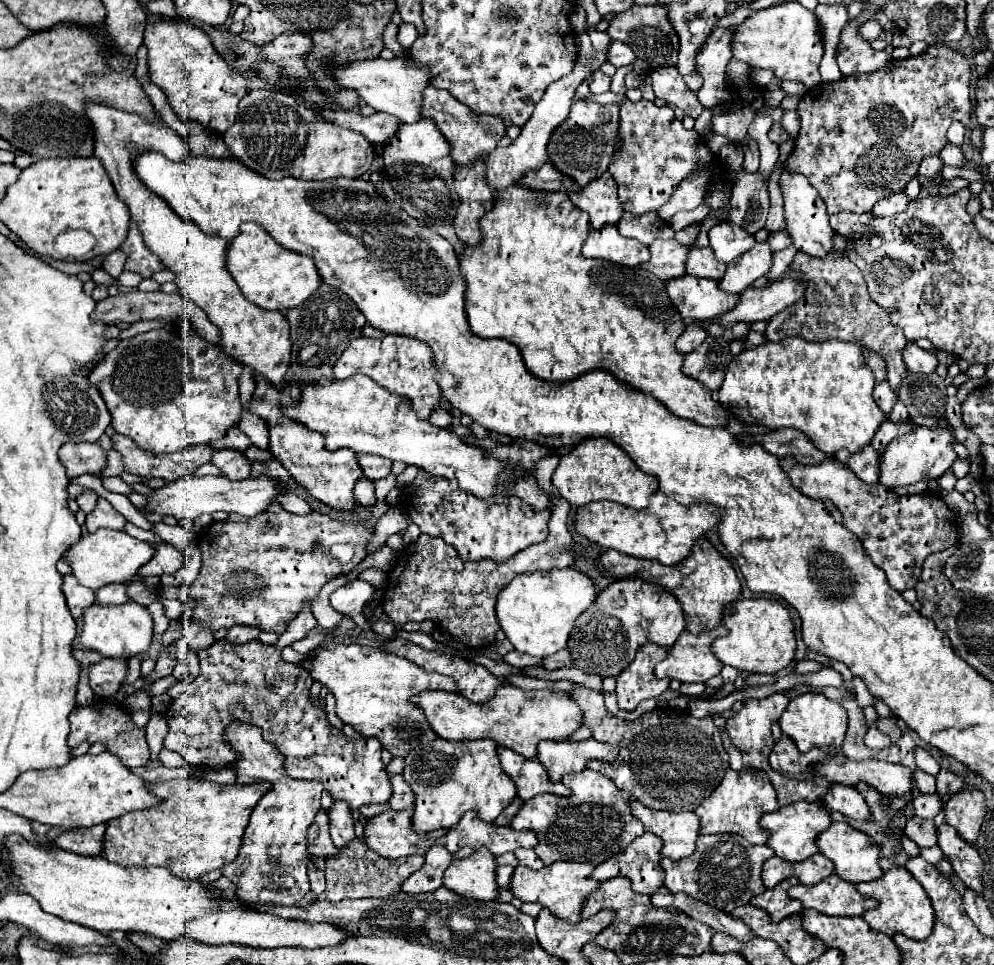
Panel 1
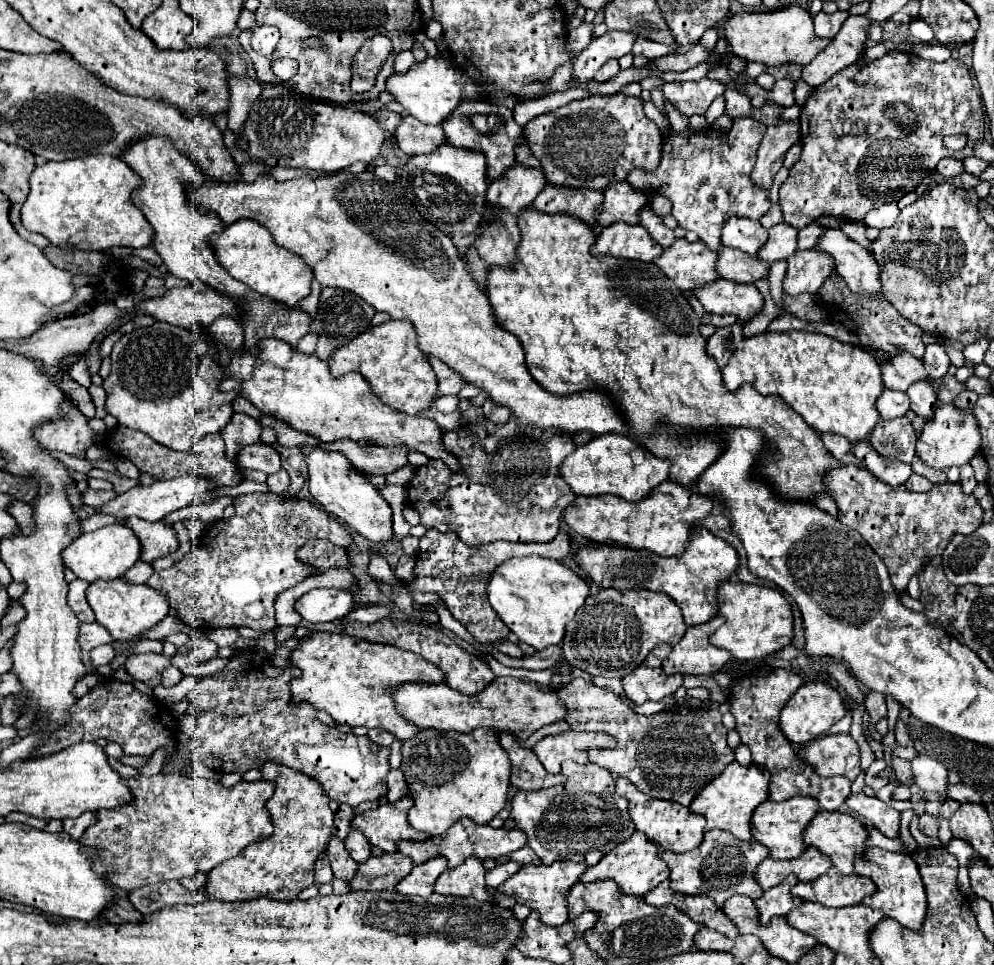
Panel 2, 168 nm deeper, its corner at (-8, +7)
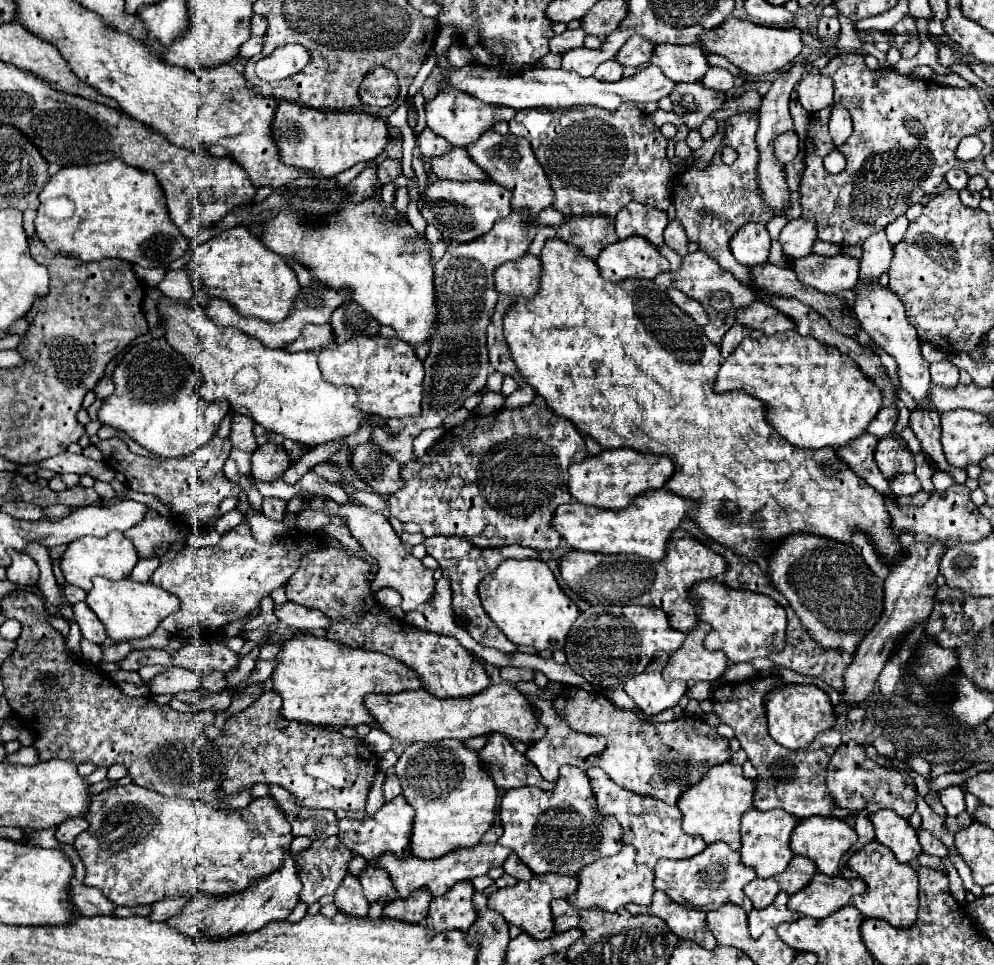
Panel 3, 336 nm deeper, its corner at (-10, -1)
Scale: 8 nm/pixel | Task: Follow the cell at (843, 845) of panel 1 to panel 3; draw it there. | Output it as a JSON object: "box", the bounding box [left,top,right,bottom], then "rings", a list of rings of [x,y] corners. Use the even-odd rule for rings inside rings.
{"box":[791,816,857,876],"rings":[[[811,816],[811,818],[805,818],[797,824],[797,828],[793,830],[793,836],[791,836],[791,850],[795,854],[801,854],[801,856],[807,856],[809,860],[815,862],[817,870],[827,874],[827,876],[837,876],[839,874],[839,860],[843,858],[843,854],[847,854],[857,842],[857,834],[855,830],[839,820],[839,818],[833,818],[833,816]]]}

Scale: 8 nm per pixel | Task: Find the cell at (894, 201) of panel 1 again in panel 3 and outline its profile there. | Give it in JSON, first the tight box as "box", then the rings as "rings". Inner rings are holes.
{"box":[861,230,893,284],"rings":[[[885,230],[871,234],[863,242],[863,256],[861,256],[861,284],[873,284],[889,270],[889,262],[893,258],[893,246],[889,244]]]}

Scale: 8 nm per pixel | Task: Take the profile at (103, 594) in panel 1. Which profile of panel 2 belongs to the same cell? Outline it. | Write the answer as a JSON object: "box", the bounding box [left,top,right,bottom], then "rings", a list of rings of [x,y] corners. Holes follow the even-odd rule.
{"box":[123,562,153,584],"rings":[[[139,562],[139,564],[135,564],[133,568],[129,568],[129,570],[123,574],[123,580],[131,582],[131,584],[145,584],[147,578],[149,578],[151,574],[153,574],[151,564],[147,564],[147,562]]]}

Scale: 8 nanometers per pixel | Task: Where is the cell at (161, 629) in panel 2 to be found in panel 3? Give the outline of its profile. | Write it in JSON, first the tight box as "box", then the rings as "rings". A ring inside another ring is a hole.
{"box":[103,642,131,662],"rings":[[[119,642],[119,644],[113,644],[109,648],[103,648],[103,662],[119,662],[123,660],[129,652],[131,652],[131,644],[129,642]]]}

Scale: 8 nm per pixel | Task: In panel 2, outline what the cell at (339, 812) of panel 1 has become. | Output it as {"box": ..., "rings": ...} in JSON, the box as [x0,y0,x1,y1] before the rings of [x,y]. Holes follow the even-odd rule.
{"box":[345,828,371,862],"rings":[[[351,828],[351,832],[345,838],[345,846],[347,846],[347,850],[355,862],[365,862],[371,856],[369,842],[357,828]]]}

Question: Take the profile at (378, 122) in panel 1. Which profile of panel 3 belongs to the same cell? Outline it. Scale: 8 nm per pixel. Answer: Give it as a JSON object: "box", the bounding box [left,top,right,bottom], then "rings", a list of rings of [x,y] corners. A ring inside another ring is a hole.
{"box":[431,148,489,180],"rings":[[[451,148],[449,154],[433,158],[431,170],[435,176],[449,180],[489,180],[485,172],[473,164],[465,148]]]}

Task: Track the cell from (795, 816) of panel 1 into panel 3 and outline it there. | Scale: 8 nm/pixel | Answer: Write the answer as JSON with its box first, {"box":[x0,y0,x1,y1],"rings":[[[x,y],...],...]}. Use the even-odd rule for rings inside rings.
{"box":[741,808,799,878],"rings":[[[749,808],[741,820],[741,862],[755,870],[757,878],[771,878],[781,874],[793,858],[789,850],[789,838],[799,820],[783,810],[767,810],[761,812],[757,808]]]}

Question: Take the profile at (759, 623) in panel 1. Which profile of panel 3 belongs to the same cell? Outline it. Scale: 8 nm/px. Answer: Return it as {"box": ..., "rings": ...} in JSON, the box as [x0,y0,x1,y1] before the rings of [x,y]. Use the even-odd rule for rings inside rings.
{"box":[689,580,785,662],"rings":[[[701,580],[689,590],[691,602],[695,602],[697,620],[711,624],[711,632],[705,638],[707,650],[723,650],[727,658],[735,662],[749,662],[759,656],[781,652],[785,646],[785,610],[769,596],[749,590],[727,588],[719,580]]]}

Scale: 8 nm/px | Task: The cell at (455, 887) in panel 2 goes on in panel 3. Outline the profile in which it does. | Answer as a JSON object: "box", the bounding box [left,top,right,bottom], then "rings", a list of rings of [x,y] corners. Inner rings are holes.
{"box":[425,880,477,934],"rings":[[[465,880],[455,884],[447,894],[433,898],[425,920],[427,928],[433,934],[445,932],[447,928],[461,928],[463,932],[467,932],[477,920],[477,914],[471,902],[473,890],[475,890],[473,884]]]}

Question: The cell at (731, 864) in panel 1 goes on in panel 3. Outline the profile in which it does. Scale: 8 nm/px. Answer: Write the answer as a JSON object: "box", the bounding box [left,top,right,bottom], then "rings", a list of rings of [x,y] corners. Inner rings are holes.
{"box":[653,842,755,912],"rings":[[[723,842],[709,844],[701,854],[689,860],[659,860],[655,866],[653,888],[665,892],[673,902],[697,908],[697,910],[717,910],[723,902],[733,902],[741,906],[745,912],[753,910],[751,900],[745,898],[743,886],[755,878],[753,868],[741,864],[739,852],[731,850]]]}

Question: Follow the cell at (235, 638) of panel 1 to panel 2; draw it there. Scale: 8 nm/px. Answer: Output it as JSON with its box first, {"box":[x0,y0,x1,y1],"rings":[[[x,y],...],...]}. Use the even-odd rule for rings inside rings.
{"box":[209,628,239,646],"rings":[[[227,628],[227,630],[215,630],[215,632],[209,632],[209,638],[213,642],[217,642],[217,646],[233,646],[239,638],[239,632],[233,630],[233,628]]]}

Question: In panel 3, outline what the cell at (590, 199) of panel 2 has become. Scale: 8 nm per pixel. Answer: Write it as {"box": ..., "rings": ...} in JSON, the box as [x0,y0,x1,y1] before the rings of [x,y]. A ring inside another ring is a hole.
{"box":[555,216,617,260],"rings":[[[565,216],[561,226],[555,226],[559,238],[577,246],[585,256],[597,260],[603,248],[617,242],[611,216]]]}

